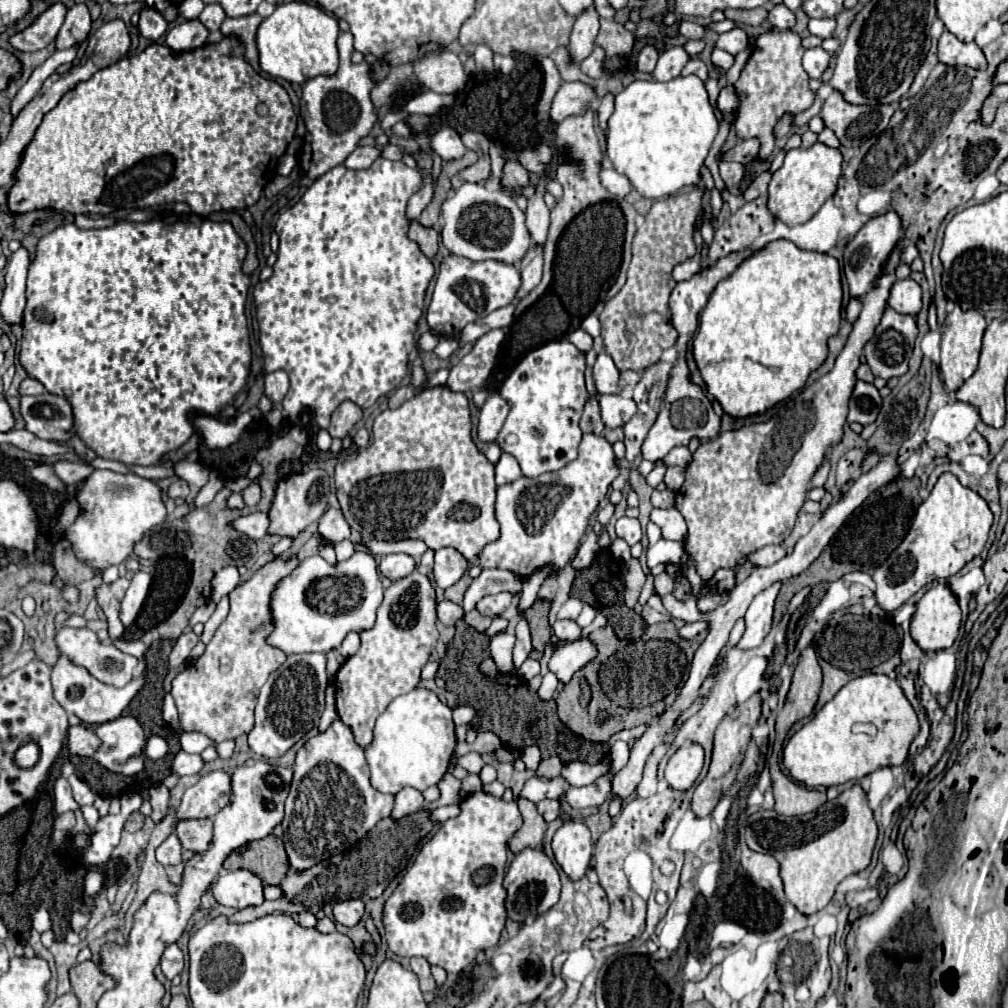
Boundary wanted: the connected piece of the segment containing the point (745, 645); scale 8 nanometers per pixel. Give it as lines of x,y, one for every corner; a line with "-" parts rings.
772,584
768,590
760,592
752,604
746,610
746,630
744,636
740,638
740,642
736,644
736,648
748,650
748,648
756,648
764,642
766,634
772,628
772,608
774,608
774,600
776,594
780,590
780,584

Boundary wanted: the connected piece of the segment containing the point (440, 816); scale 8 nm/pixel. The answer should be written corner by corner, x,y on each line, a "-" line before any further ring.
458,804
442,806
442,808
436,808
436,810
432,812
432,820
434,820
434,822
446,822
446,820
458,816
458,814
460,814
460,806
458,806

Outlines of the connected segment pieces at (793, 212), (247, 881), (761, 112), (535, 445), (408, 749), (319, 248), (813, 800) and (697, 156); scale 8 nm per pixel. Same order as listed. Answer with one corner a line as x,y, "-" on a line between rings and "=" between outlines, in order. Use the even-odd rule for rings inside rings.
818,142
810,148
790,150
784,158
782,168
772,174
772,180
768,184
770,214
788,226
808,222
820,210
820,206
836,192
840,174
842,174
842,154
836,148
828,148
=
236,870
220,876
212,894
218,904
240,910
246,906
262,904
264,902
262,890
264,890
264,884
256,874
248,870
=
770,30
756,36
756,46
746,66
740,72
734,88
740,94
740,108
736,112
734,128
740,138
760,138
760,158
768,158
774,150
774,134
772,128
780,120
780,116
794,110
794,114
806,110
814,102
814,92
808,88
808,74
802,68
804,46
798,34
792,30
=
554,340
528,352
504,380
500,394
510,404
510,412
498,434
498,444
518,460
524,476
534,478
560,470
578,454
582,438
578,420
588,396
584,368
584,352
568,340
=
414,688
412,692
392,700
386,712
376,720
374,740
364,750
370,766
372,786
386,794
396,794
404,786
424,792
428,786
434,786
442,780
454,748
456,736
452,710
442,704
432,690
=
378,158
370,168
366,170
350,170
344,164
330,168
324,176
320,176
300,198
298,204
294,204
290,210
280,214
276,222
276,232
280,236
280,248
278,248
278,260
274,264
274,274
270,280
260,282
254,286
254,306
256,306
256,320
260,328
260,348
264,352
264,368
266,372
274,370
286,370
290,376
290,390
284,398
284,418
290,422
298,422
298,418
304,412
312,412
318,428
328,428
332,412
344,402
350,400
358,404
360,408
370,408
378,402
378,398
390,394
396,390
406,376
406,364
408,356
414,350
416,342
416,322
422,314
424,294
426,288
434,276
432,262
422,256
418,244
408,240
408,220
406,220
406,204
412,194
416,194
424,186
422,174
418,170
408,168
404,162
392,162
386,158
=
774,752
770,758
772,790
776,798
774,810
784,816
800,816
822,806
826,802
826,794
818,790
808,790
806,786
790,780
778,766
778,754
780,752
=
678,76
668,82
656,80
636,80
626,86
620,94
616,94
616,108
608,120
608,158
612,160
614,168
628,176
632,186
644,198
664,198
676,194
684,186
694,186
704,190
704,182
700,178
700,168
710,152
710,146
718,134
718,120
714,108
708,100
708,92
704,82
698,76

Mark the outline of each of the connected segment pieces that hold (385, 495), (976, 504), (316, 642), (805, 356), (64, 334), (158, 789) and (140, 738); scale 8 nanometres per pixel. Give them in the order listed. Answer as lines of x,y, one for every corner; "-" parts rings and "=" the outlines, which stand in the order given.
446,386
426,388
394,410
376,416
372,444
354,460
336,466
336,496
346,522
362,534
364,540
424,540
430,550
444,546
456,548
466,560
474,560
490,540
498,538
494,520
494,464
478,450
472,440
472,418
468,398
=
944,472
934,484
930,496
920,504
902,544
872,574
880,608
896,610
932,580
950,578
960,572
982,552
990,526
992,512
986,500
974,490
962,486
954,474
=
354,552
348,560
330,564
322,556
310,556
304,558
302,564
278,584
274,590
274,622
276,628
270,634
270,644
280,648
286,654
298,654
298,652
330,652
332,648
338,648
346,634
350,632
364,632
374,626
376,610
382,604
384,588
378,574
378,564
370,552
=
774,240
774,242
766,244
762,250
754,252
754,256
750,260
744,260
732,276
728,276
726,280
722,280
716,286
716,290
712,292
712,296
710,296
710,300
708,300
708,304
706,304
702,316
700,316
700,326
698,326
698,332
696,332
694,342
692,342
692,356
696,360
696,366
700,370
702,380
706,382
708,394
712,394
712,398
720,402
722,410
726,414
730,414
732,418
748,418
748,416
764,414
766,410
770,410
778,402
782,402
788,396
792,396
794,392
802,390
806,380
808,380
808,376
816,368
820,368
820,364
826,360
828,338
838,334
840,310
842,310
842,284
840,284
840,266
838,266
836,258
832,258
828,254
820,254
820,252
800,250
790,240
=
198,214
168,216
150,222
120,222
112,228
82,230
76,224
66,224
42,236
36,248
36,258
28,270
26,308
24,308
24,332
20,344
20,362
28,376
40,380
50,394
58,394
70,400
74,406
74,432
92,448
100,458
118,460
124,464
154,466
162,454
180,448
194,434
194,416
218,416
220,410
234,400
234,396
246,386
250,376
250,344
244,318
244,304
250,286
250,276
242,272
246,258
246,244
234,232
232,224
212,222
=
164,784
150,788
150,804
152,804
150,818
154,822
160,822
168,812
168,788
=
120,716
100,724
96,728
96,736
102,744
94,752
94,760
104,768
126,776
134,776
144,768
142,748
146,744
146,736
132,716

